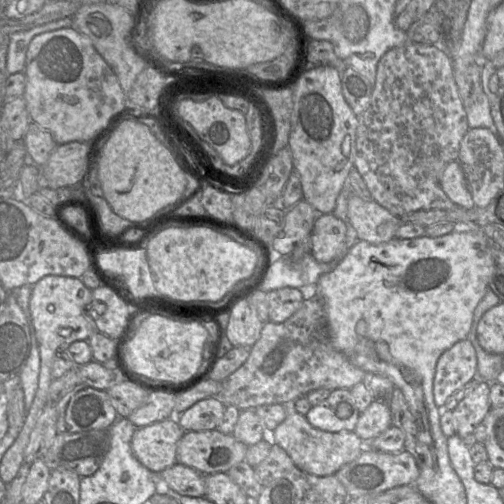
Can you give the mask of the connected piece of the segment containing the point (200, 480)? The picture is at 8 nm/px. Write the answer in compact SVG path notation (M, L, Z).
M181 463L160 472L168 486L175 492L190 497L205 496L205 476L192 467Z

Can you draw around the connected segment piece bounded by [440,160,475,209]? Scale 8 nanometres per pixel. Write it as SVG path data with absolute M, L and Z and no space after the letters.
M458 160L450 162L444 169L440 185L446 195L457 206L470 209L475 206L466 177Z

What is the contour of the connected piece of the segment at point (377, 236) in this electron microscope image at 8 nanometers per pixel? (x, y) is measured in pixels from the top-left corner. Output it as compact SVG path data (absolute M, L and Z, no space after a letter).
M356 195L348 199L348 217L359 240L372 244L395 239L402 224L401 218L390 213L376 201L366 201Z

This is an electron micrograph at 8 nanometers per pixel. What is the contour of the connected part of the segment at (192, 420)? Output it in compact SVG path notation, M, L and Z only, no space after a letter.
M218 397L202 399L176 415L185 432L217 429L224 415L226 404Z

